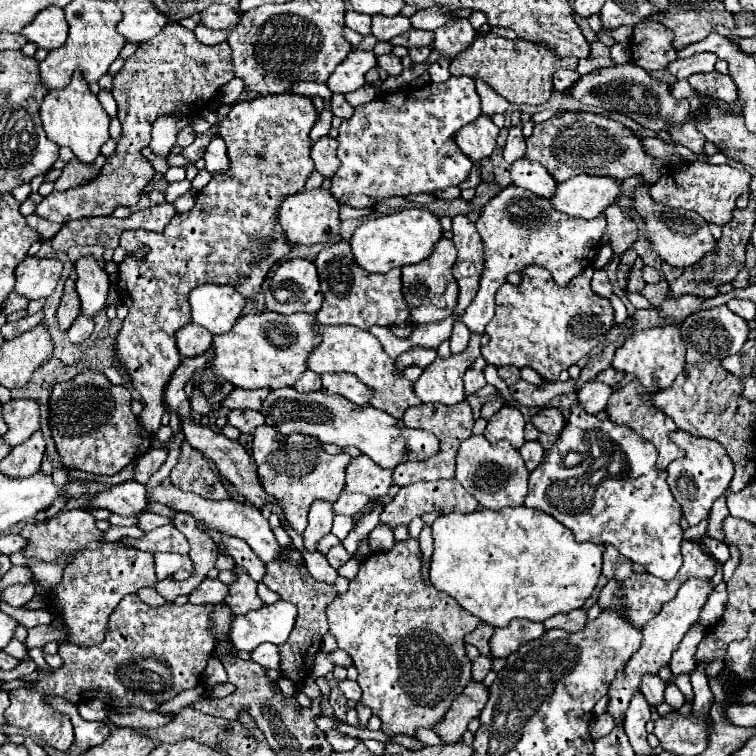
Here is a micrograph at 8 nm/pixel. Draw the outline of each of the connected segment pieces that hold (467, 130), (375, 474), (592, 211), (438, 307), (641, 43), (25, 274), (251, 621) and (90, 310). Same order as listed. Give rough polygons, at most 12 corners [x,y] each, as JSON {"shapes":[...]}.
{"shapes":[[[488,115],[464,125],[456,143],[480,163],[496,149],[498,127]],[[366,455],[346,467],[346,489],[370,499],[386,495],[392,469]],[[576,175],[556,185],[552,207],[592,219],[620,195],[610,177]],[[440,239],[432,255],[402,267],[408,323],[452,315],[459,288],[456,249]],[[660,23],[634,27],[632,61],[664,69],[676,59],[672,33]],[[26,257],[16,267],[14,293],[28,301],[52,295],[58,259]],[[276,601],[236,615],[232,645],[252,651],[288,639],[296,607]],[[94,257],[76,261],[80,313],[94,319],[110,289]]]}

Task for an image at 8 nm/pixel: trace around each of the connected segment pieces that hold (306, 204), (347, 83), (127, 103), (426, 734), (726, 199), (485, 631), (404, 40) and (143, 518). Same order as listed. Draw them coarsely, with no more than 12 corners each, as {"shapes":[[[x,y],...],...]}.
{"shapes":[[[324,187],[284,199],[288,241],[326,243],[340,231],[340,203]],[[356,49],[334,69],[332,93],[352,93],[376,67],[376,55]],[[178,21],[114,77],[122,139],[92,183],[34,213],[62,225],[136,205],[140,153],[160,115],[208,103],[232,79],[226,41]],[[418,729],[416,737],[424,745],[444,743],[432,729]],[[692,161],[664,173],[652,199],[724,225],[750,173]],[[480,623],[464,639],[478,647],[482,655],[490,653],[492,627]],[[410,27],[390,43],[404,47],[430,45],[432,31]],[[147,512],[139,516],[138,525],[149,532],[171,519]]]}

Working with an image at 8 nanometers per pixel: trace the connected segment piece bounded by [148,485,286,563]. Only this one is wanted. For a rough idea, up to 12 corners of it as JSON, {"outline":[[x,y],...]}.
{"outline":[[162,485],[148,493],[170,509],[234,535],[264,561],[284,559],[260,509],[210,501]]}

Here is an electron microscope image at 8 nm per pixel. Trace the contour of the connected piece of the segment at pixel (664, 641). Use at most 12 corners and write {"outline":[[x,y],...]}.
{"outline":[[688,579],[642,627],[642,645],[608,689],[618,727],[644,675],[670,663],[712,585]]}

